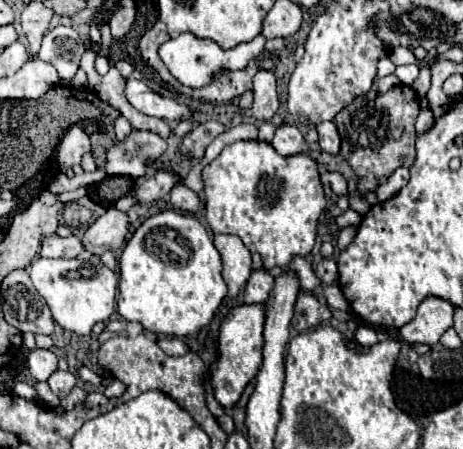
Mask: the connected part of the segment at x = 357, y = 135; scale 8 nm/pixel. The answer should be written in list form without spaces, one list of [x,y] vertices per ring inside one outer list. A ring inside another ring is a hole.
[[[396,84],[386,94],[376,96],[374,100],[372,96],[356,98],[336,116],[336,126],[342,136],[340,154],[352,166],[358,178],[358,192],[362,196],[366,196],[368,192],[376,192],[378,180],[382,176],[394,174],[394,170],[400,166],[406,168],[412,166],[416,158],[414,122],[418,114],[420,114],[418,94],[406,84]]]

